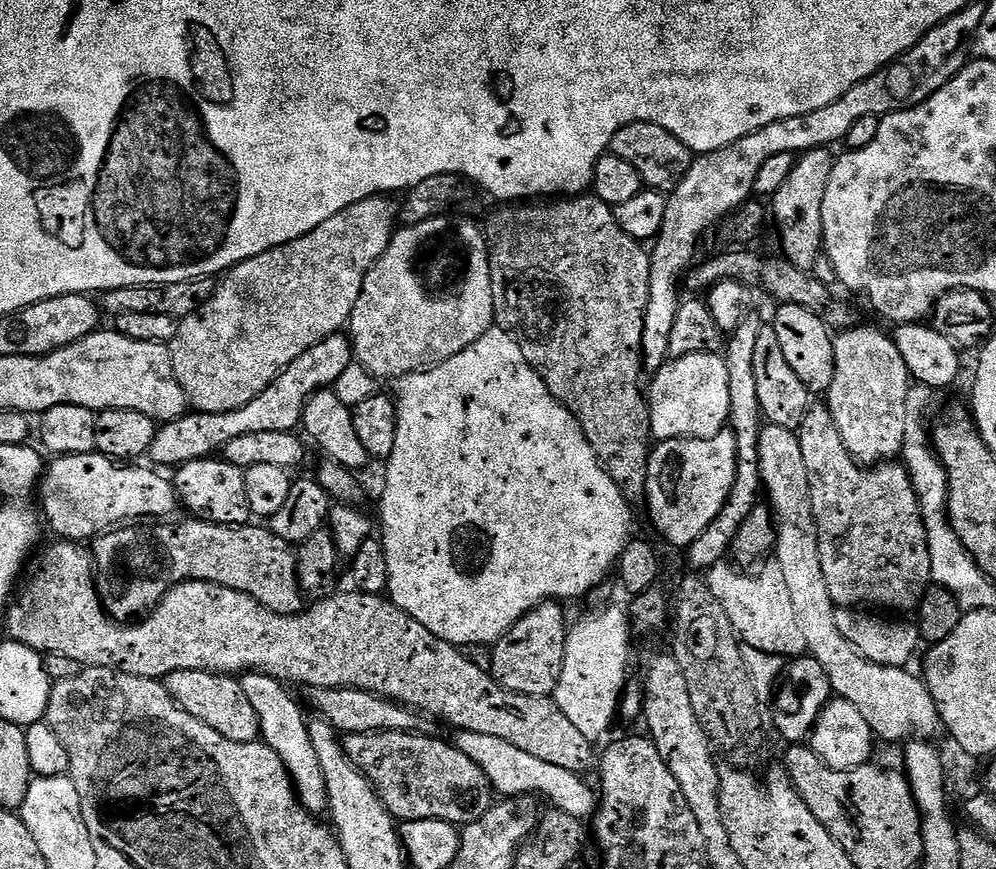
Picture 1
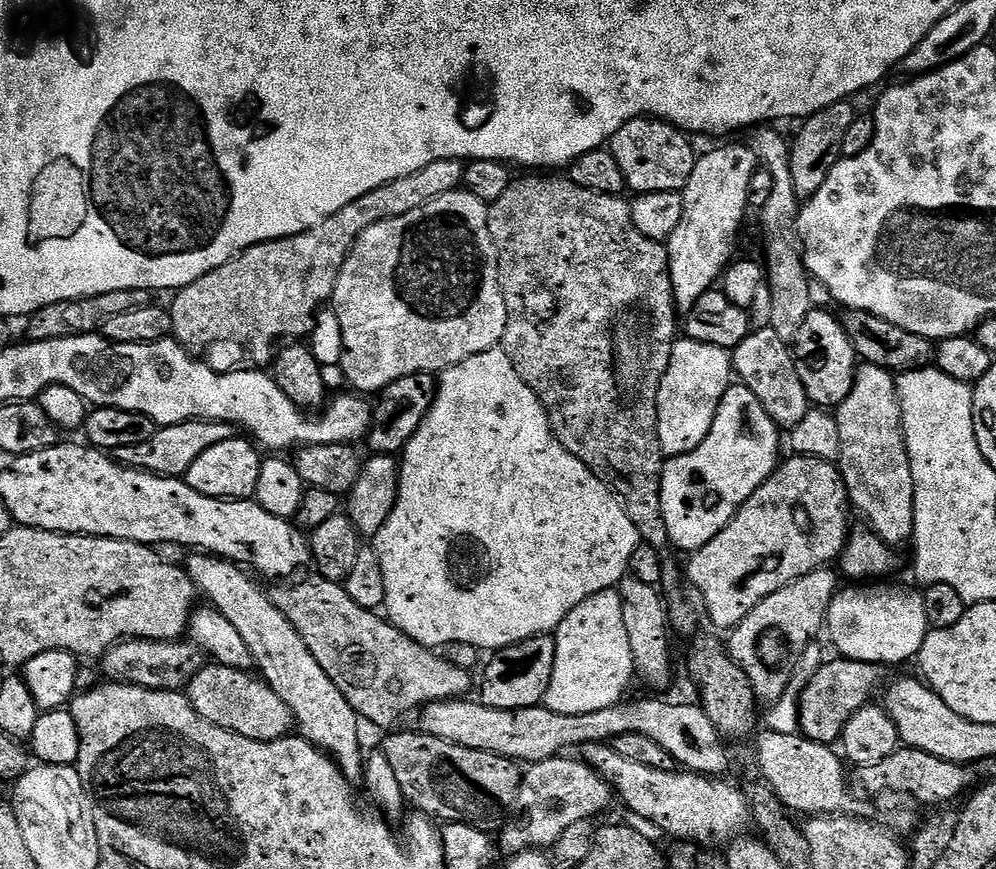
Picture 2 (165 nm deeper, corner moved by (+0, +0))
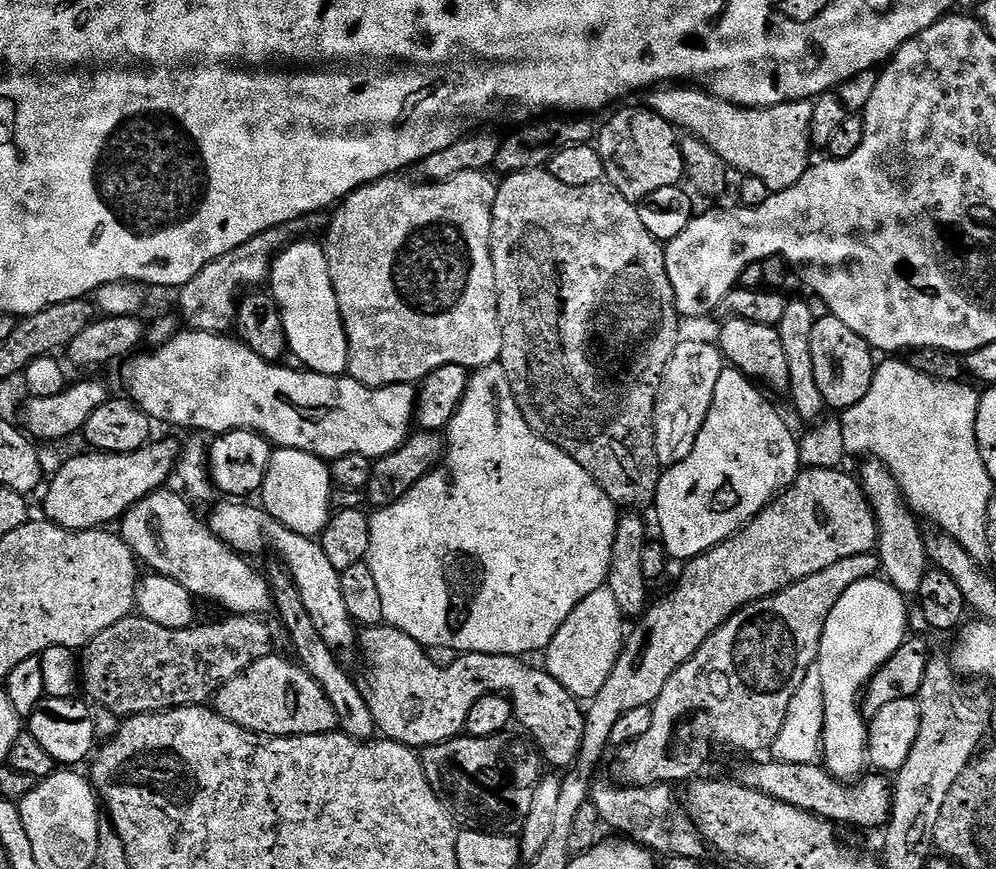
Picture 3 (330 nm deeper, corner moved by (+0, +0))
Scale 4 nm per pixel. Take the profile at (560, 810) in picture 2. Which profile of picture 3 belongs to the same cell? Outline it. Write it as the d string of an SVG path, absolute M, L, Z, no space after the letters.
M876 554L842 558L842 562L834 562L826 570L818 570L818 574L810 574L810 578L802 578L797 584L783 588L775 596L764 600L756 600L745 608L735 612L690 659L662 686L662 694L652 704L650 730L629 744L619 745L616 761L612 764L612 772L621 785L630 788L645 788L655 784L675 785L675 780L691 781L699 777L704 763L712 756L712 744L720 748L737 748L740 752L764 752L771 749L778 738L790 710L790 700L794 694L803 689L807 670L816 662L820 653L822 634L826 626L826 618L830 618L830 610L834 604L854 582L875 577L881 571L880 557Z

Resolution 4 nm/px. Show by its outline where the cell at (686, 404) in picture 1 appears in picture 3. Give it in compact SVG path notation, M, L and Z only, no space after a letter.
M681 339L666 366L660 383L660 393L656 396L656 449L661 465L671 466L682 462L688 457L690 450L694 450L694 442L702 430L702 422L706 422L706 414L710 414L712 409L714 386L718 386L718 378L725 367L724 355L715 343L707 344L704 340Z

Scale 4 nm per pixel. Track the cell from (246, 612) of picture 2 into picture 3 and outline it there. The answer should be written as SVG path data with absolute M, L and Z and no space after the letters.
M168 491L151 492L146 499L129 508L119 521L119 535L130 546L137 561L155 575L169 576L193 598L201 596L221 604L225 613L258 617L268 614L264 612L271 613L273 597L265 573L255 572L245 557L221 542L211 527L192 513L193 505L179 491Z

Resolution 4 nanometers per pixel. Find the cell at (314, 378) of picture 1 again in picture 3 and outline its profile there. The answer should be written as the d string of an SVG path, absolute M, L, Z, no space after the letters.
M153 439L144 447L133 452L97 452L85 451L85 456L72 456L56 472L52 481L49 479L48 493L44 496L43 519L56 524L67 532L91 532L103 529L113 520L119 521L124 513L140 500L144 500L151 492L159 492L165 487L168 479L173 479L176 465L180 462L182 448L172 440Z

